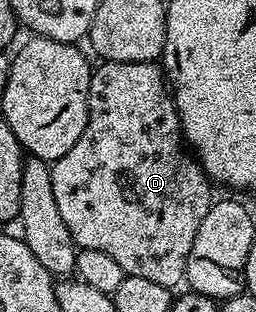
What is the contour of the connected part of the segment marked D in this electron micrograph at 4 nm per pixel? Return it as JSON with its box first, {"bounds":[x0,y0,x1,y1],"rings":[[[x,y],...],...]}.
{"bounds":[50,61,212,287],"rings":[[[103,61],[101,64],[93,67],[90,76],[90,95],[88,96],[88,120],[84,132],[80,136],[80,140],[76,140],[76,144],[72,144],[72,148],[64,156],[60,156],[60,160],[56,160],[50,167],[52,172],[52,192],[56,195],[56,205],[60,207],[60,216],[64,220],[64,224],[68,228],[68,232],[72,236],[75,246],[83,250],[95,250],[96,252],[104,252],[107,256],[112,256],[112,260],[116,260],[116,264],[120,264],[120,268],[124,268],[124,272],[132,276],[144,276],[144,280],[153,280],[156,284],[164,284],[165,286],[177,287],[177,282],[181,283],[186,276],[186,261],[188,260],[188,252],[192,252],[192,240],[196,240],[196,232],[200,232],[200,224],[204,220],[204,216],[212,205],[212,197],[210,198],[210,189],[212,183],[206,176],[205,170],[202,169],[197,157],[184,145],[182,137],[182,125],[178,119],[178,110],[174,107],[174,95],[168,85],[168,79],[158,62],[108,62]]]}

